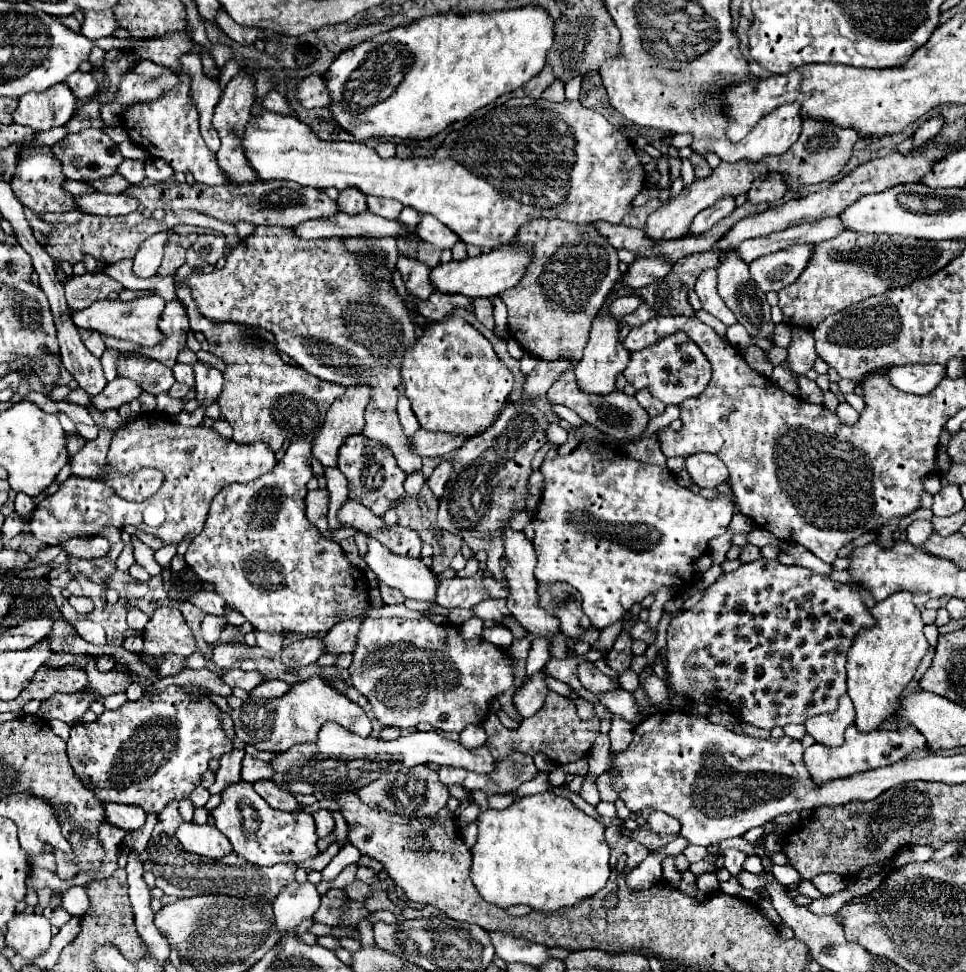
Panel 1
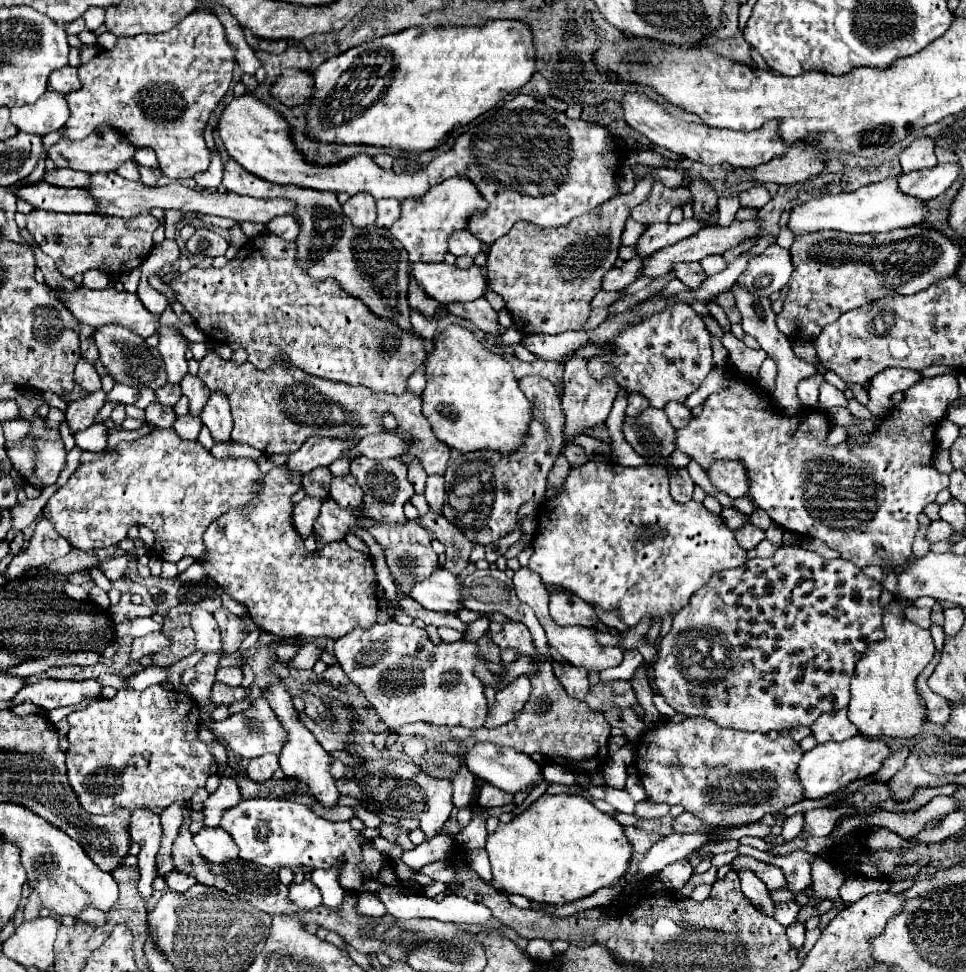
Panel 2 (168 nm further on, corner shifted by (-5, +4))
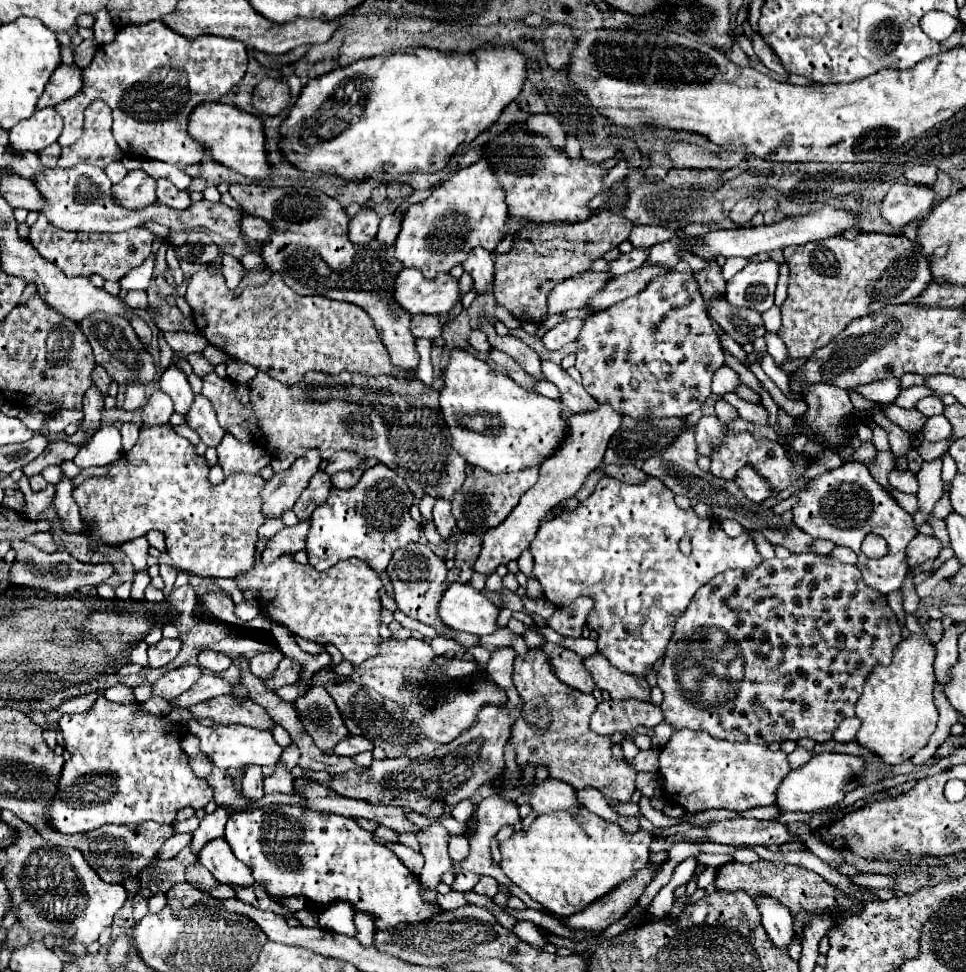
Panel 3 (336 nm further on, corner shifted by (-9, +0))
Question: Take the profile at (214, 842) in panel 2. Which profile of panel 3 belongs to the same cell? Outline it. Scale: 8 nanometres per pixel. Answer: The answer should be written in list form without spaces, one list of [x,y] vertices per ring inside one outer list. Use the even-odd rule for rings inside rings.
[[[216,838],[212,840],[212,844],[204,846],[204,852],[200,852],[200,864],[206,866],[220,884],[228,884],[228,886],[254,884],[252,870],[232,854],[224,838]]]

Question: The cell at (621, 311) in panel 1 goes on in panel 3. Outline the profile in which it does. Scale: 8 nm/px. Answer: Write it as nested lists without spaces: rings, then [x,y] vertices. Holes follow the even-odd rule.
[[[576,318],[576,320],[568,320],[568,322],[560,322],[558,326],[554,326],[552,330],[548,330],[544,336],[542,336],[542,344],[544,348],[548,350],[560,350],[572,342],[576,342],[576,336],[582,328],[582,320]]]

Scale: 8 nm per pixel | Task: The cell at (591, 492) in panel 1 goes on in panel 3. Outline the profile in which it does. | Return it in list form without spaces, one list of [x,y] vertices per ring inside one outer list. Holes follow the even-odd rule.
[[[604,476],[592,496],[574,512],[562,512],[546,524],[540,524],[538,534],[530,544],[530,554],[534,558],[534,574],[542,584],[544,598],[556,608],[564,608],[578,596],[590,596],[594,608],[588,614],[586,626],[598,632],[598,652],[618,670],[638,678],[644,678],[664,656],[676,618],[688,608],[700,586],[708,584],[716,574],[728,568],[750,570],[762,562],[750,534],[744,532],[736,538],[728,538],[718,520],[700,520],[694,512],[680,510],[674,502],[674,494],[652,476],[642,484],[624,484],[616,478]],[[684,536],[690,536],[690,552],[686,554],[680,550],[680,540]]]

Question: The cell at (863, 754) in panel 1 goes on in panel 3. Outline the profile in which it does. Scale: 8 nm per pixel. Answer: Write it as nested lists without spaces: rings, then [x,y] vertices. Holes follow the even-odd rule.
[[[832,752],[818,754],[802,768],[792,770],[780,782],[774,804],[778,806],[780,812],[818,812],[818,810],[836,806],[844,800],[848,792],[858,788],[862,772],[864,772],[864,760],[860,756],[832,754]]]

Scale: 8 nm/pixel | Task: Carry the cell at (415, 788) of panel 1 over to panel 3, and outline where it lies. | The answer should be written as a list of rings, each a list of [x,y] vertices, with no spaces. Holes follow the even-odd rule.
[[[432,808],[432,812],[426,812],[426,816],[432,820],[432,824],[430,824],[430,828],[426,828],[424,832],[418,834],[420,852],[426,858],[426,864],[420,872],[420,882],[426,888],[422,892],[422,900],[428,904],[438,904],[436,902],[436,894],[438,894],[436,888],[442,882],[442,874],[446,870],[450,870],[450,866],[452,866],[452,860],[448,856],[450,832],[436,822],[442,816],[440,808]]]

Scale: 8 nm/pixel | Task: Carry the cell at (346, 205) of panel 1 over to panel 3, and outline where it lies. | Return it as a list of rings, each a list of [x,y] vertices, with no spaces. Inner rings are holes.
[[[364,206],[352,220],[350,220],[350,226],[348,226],[348,238],[352,244],[358,244],[358,246],[364,246],[368,244],[370,240],[374,240],[376,232],[378,232],[378,214]]]

